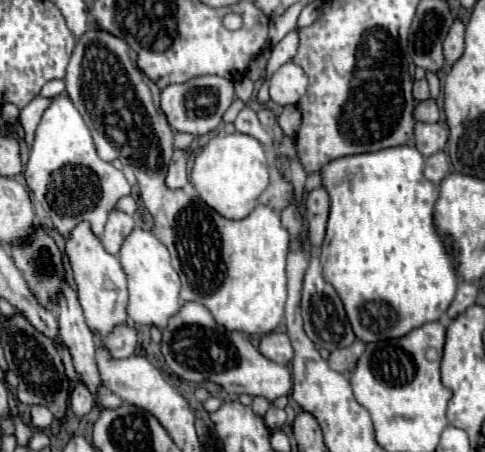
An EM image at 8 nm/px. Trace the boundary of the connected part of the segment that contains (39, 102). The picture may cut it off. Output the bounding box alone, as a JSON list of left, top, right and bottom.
[19,95,51,149]

